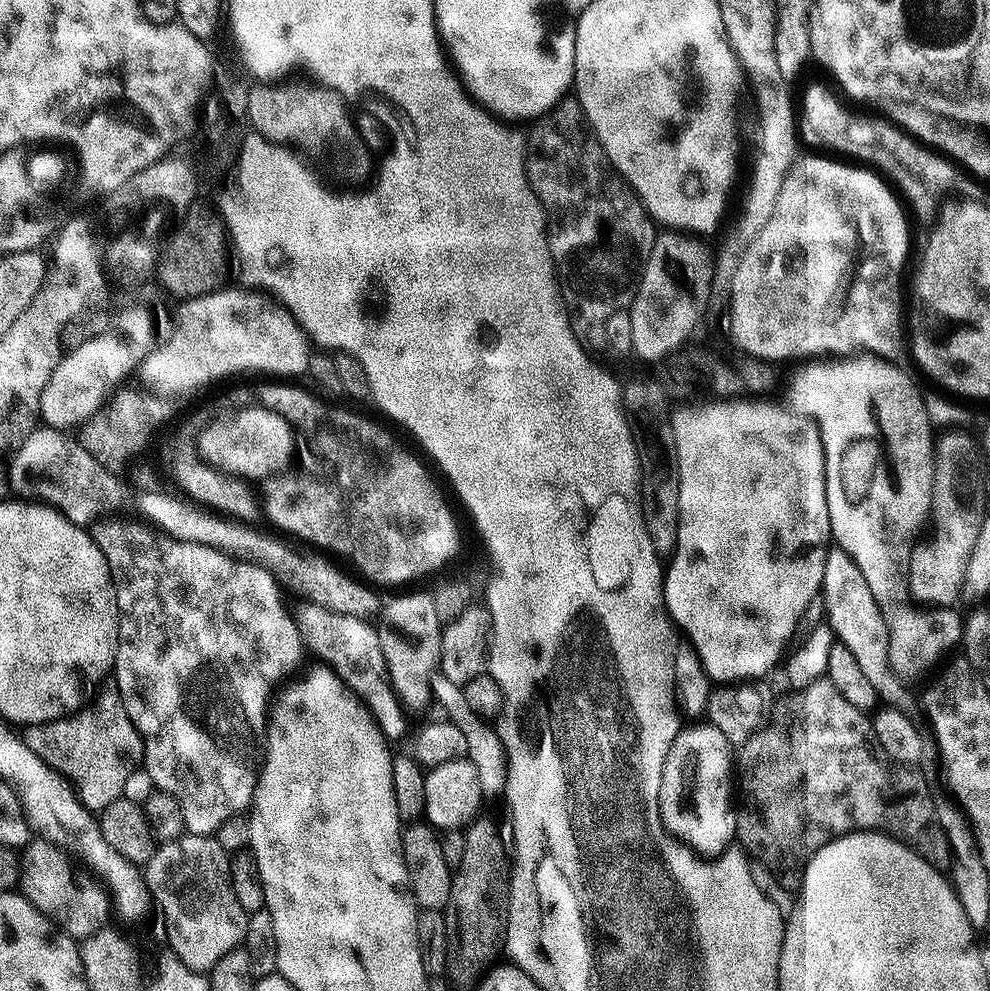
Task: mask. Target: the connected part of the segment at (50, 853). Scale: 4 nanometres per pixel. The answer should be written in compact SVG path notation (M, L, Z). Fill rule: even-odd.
M36 838L23 849L20 862L19 891L56 927L73 938L93 936L109 923L108 911L113 911L107 887L91 871L75 868L73 857L57 844Z

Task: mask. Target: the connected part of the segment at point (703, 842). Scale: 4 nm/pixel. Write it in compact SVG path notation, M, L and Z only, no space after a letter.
M702 722L697 728L681 727L663 766L659 798L660 816L664 819L665 826L678 836L682 843L688 844L684 846L706 858L723 852L734 840L734 784L733 781L732 784L728 781L728 773L730 776L734 770L733 762L734 748L726 740L725 734L713 728L708 722Z

